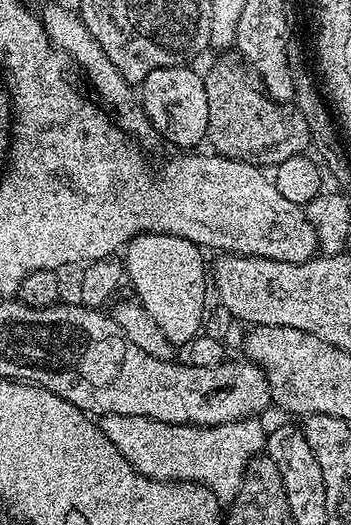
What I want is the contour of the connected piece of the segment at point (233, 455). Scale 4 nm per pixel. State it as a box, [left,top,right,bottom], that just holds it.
[99,413,267,502]

